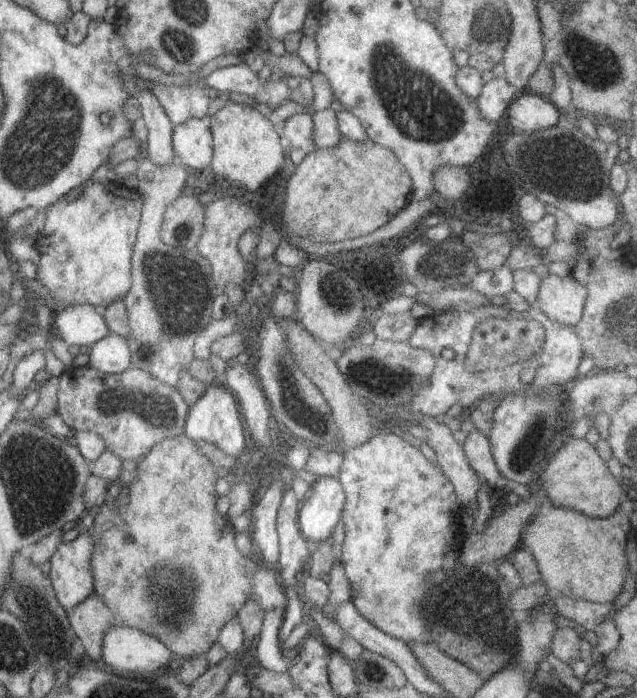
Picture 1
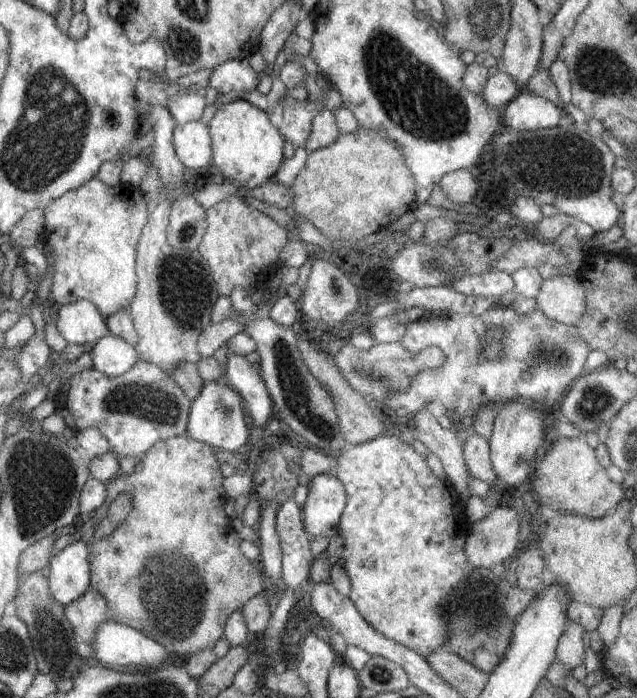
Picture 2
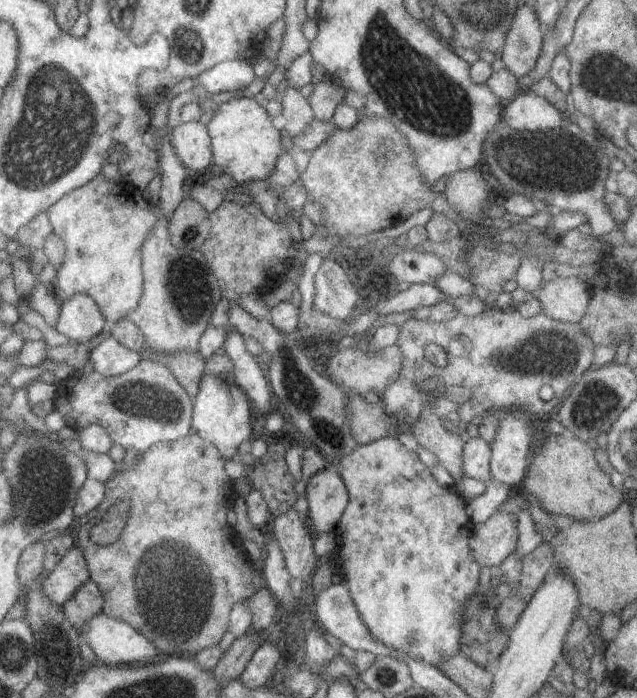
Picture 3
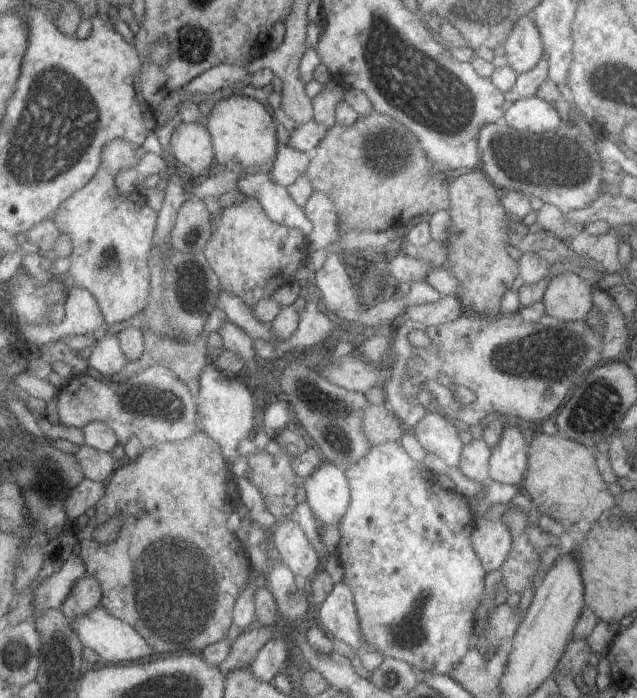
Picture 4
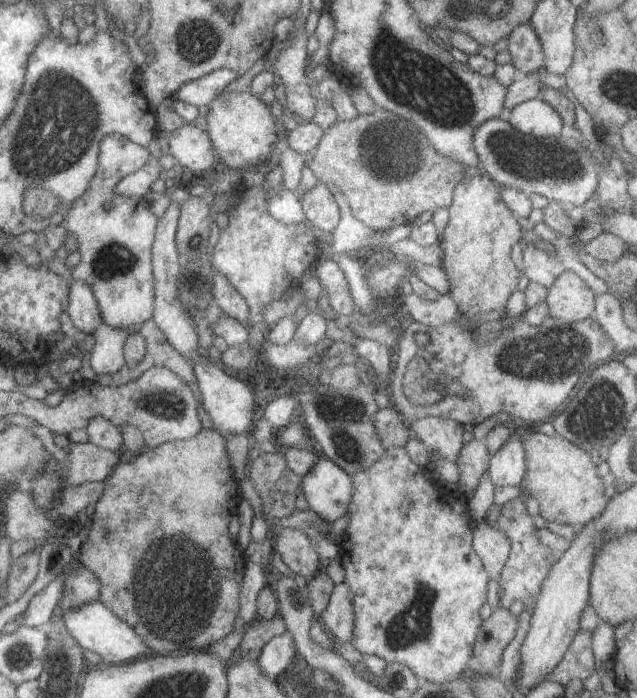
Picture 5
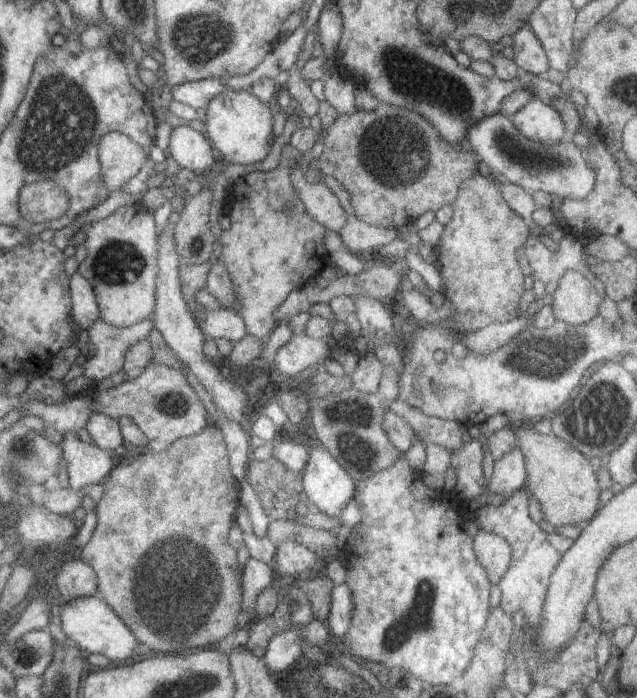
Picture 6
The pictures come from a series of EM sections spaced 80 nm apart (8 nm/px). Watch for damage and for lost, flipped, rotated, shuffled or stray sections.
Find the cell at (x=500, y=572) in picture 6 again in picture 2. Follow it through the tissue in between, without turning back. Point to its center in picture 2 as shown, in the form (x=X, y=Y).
(x=494, y=541)

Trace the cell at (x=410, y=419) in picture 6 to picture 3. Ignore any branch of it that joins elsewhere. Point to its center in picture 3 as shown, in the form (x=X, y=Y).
(x=429, y=431)

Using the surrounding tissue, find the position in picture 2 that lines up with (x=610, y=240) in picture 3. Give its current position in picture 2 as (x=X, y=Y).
(x=610, y=240)

